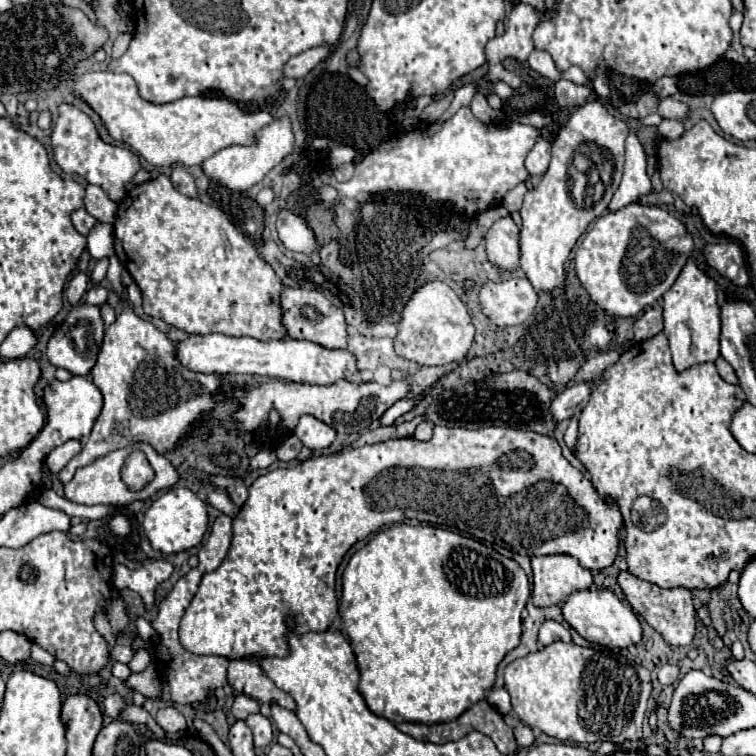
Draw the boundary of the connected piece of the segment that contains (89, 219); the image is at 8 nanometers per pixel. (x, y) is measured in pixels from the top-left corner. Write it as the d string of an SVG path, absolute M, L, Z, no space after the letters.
M83 208L73 210L73 212L71 212L71 220L73 220L75 230L81 232L83 236L87 236L89 230L91 230L91 228L95 226L95 222L97 222L97 220L93 220L93 216L89 216L89 212L85 212Z

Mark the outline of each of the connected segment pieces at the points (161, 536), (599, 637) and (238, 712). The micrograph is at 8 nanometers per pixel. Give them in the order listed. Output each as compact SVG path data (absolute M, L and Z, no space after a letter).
M171 488L145 510L141 526L155 550L165 554L183 552L203 540L203 534L207 532L207 508L205 502L201 502L189 488Z
M589 588L573 592L563 606L563 616L585 640L607 648L627 648L631 644L637 646L643 638L643 628L635 612L627 604L623 604L611 590Z
M239 694L235 696L233 700L233 706L231 706L231 712L237 720L245 720L249 714L257 714L259 712L259 702L247 694Z

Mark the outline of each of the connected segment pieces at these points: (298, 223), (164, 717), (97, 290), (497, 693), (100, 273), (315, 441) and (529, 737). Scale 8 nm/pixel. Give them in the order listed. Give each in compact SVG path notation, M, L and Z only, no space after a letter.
M281 210L277 214L277 232L279 232L281 242L289 250L309 254L309 252L319 248L311 228L307 226L307 222L289 210Z
M163 706L157 716L155 716L157 724L165 730L165 732L181 732L187 728L187 722L185 722L185 716L175 708L175 706Z
M95 286L93 290L89 290L89 292L87 292L85 302L87 302L87 304L97 304L97 306L101 306L101 304L109 298L109 294L111 294L111 290L109 290L109 288Z
M493 688L487 694L487 702L493 704L493 708L497 708L501 714L511 712L511 702L509 702L509 694L505 688Z
M103 258L96 262L92 274L90 276L91 281L95 284L99 284L105 277L109 266L109 259Z
M301 416L297 428L295 428L295 436L311 450L321 450L331 446L331 442L335 440L335 430L331 426L327 426L325 422L317 420L315 416Z
M517 722L513 726L513 732L515 732L515 740L517 740L519 746L531 746L535 742L533 730L527 724L523 724L523 722Z

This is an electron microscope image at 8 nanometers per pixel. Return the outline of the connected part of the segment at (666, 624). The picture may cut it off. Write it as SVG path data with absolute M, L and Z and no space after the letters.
M621 572L617 576L617 582L625 594L625 600L631 604L631 608L651 626L655 632L661 634L661 638L669 646L689 646L695 638L695 606L693 606L693 592L689 588L671 588L663 590L655 584L649 584L631 572Z

